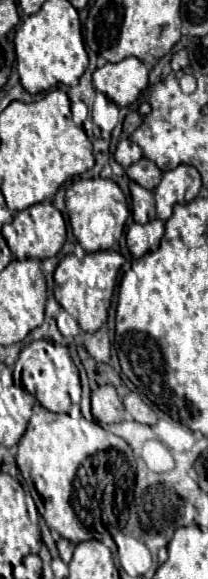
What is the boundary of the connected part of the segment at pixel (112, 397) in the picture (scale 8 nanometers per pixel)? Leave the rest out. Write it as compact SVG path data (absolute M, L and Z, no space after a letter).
M101 385L91 393L91 413L97 423L119 423L123 419L123 401L113 385Z

